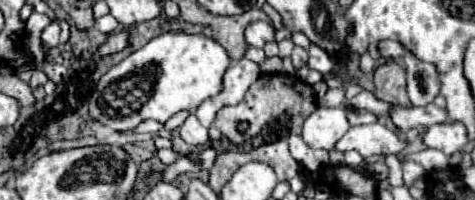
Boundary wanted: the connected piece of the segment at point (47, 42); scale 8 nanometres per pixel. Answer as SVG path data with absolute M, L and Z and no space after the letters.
M52 21L44 31L42 31L42 43L46 49L52 49L58 45L58 35L60 35L60 27L58 21Z

